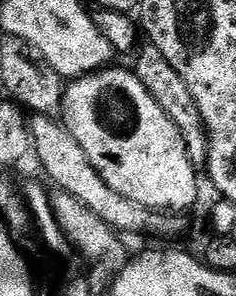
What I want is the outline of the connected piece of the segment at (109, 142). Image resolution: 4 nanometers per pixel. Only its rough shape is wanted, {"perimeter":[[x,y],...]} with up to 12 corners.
{"perimeter":[[135,71],[64,89],[62,123],[122,198],[169,214],[198,170]]}

